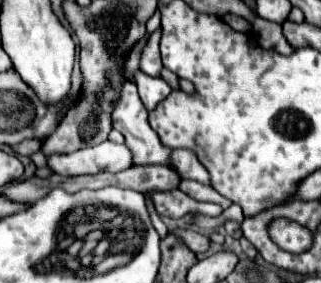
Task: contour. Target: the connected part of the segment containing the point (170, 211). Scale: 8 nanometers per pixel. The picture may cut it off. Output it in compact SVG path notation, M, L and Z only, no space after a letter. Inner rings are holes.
M179 189L173 191L153 191L151 199L155 203L155 209L161 217L171 217L171 219L179 219L187 213L203 213L209 217L217 217L221 215L221 207L215 203L201 203L191 199L189 195L185 195Z

